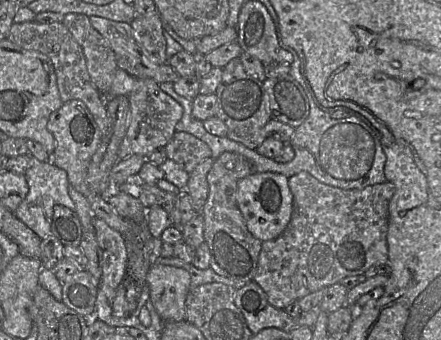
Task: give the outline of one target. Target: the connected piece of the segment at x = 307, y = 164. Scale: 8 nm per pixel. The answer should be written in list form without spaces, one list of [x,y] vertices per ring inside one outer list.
[[[163,82],[160,87],[184,108],[183,116],[175,126],[176,131],[188,132],[206,142],[211,149],[211,156],[215,159],[223,152],[234,152],[247,159],[254,172],[275,172],[289,178],[301,171],[307,171],[320,182],[341,189],[363,189],[387,181],[384,174],[386,155],[377,132],[365,117],[346,107],[324,108],[315,97],[309,98],[309,114],[305,121],[295,128],[288,142],[293,147],[295,156],[290,162],[282,163],[226,136],[209,133],[203,122],[192,115],[193,100],[178,94],[174,83]]]

